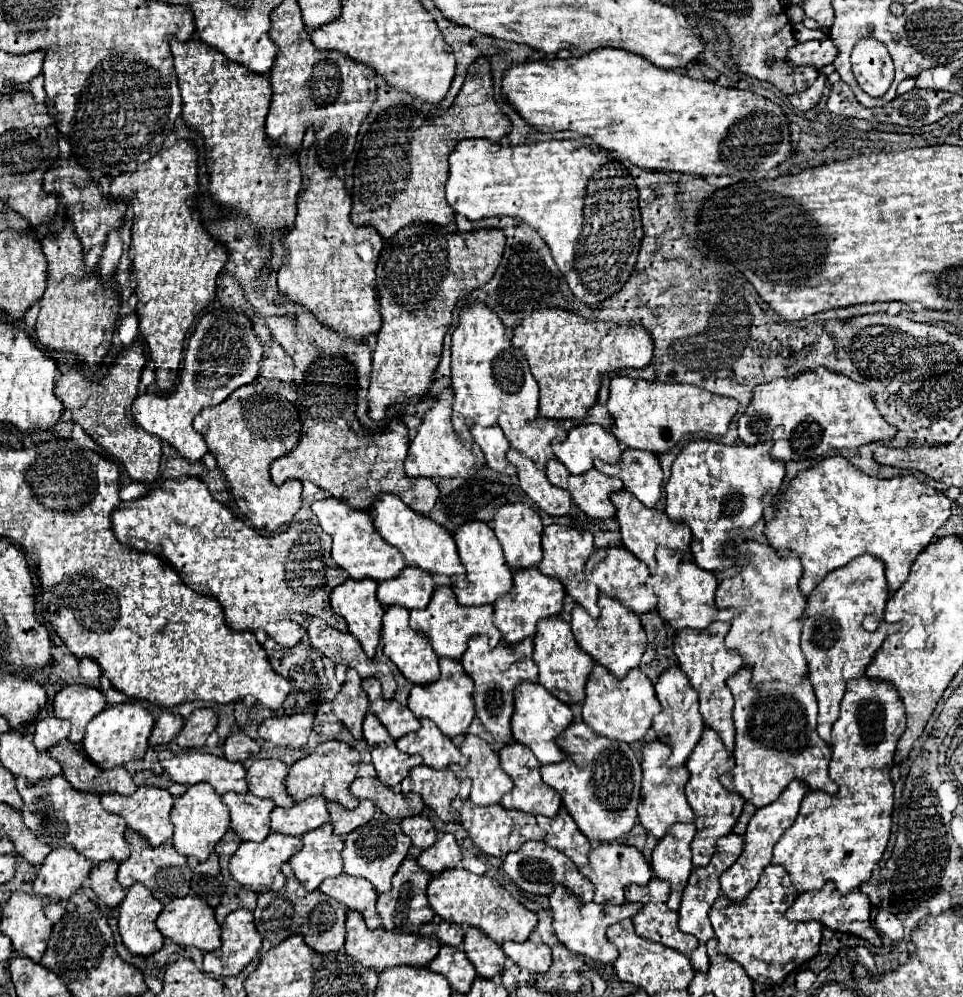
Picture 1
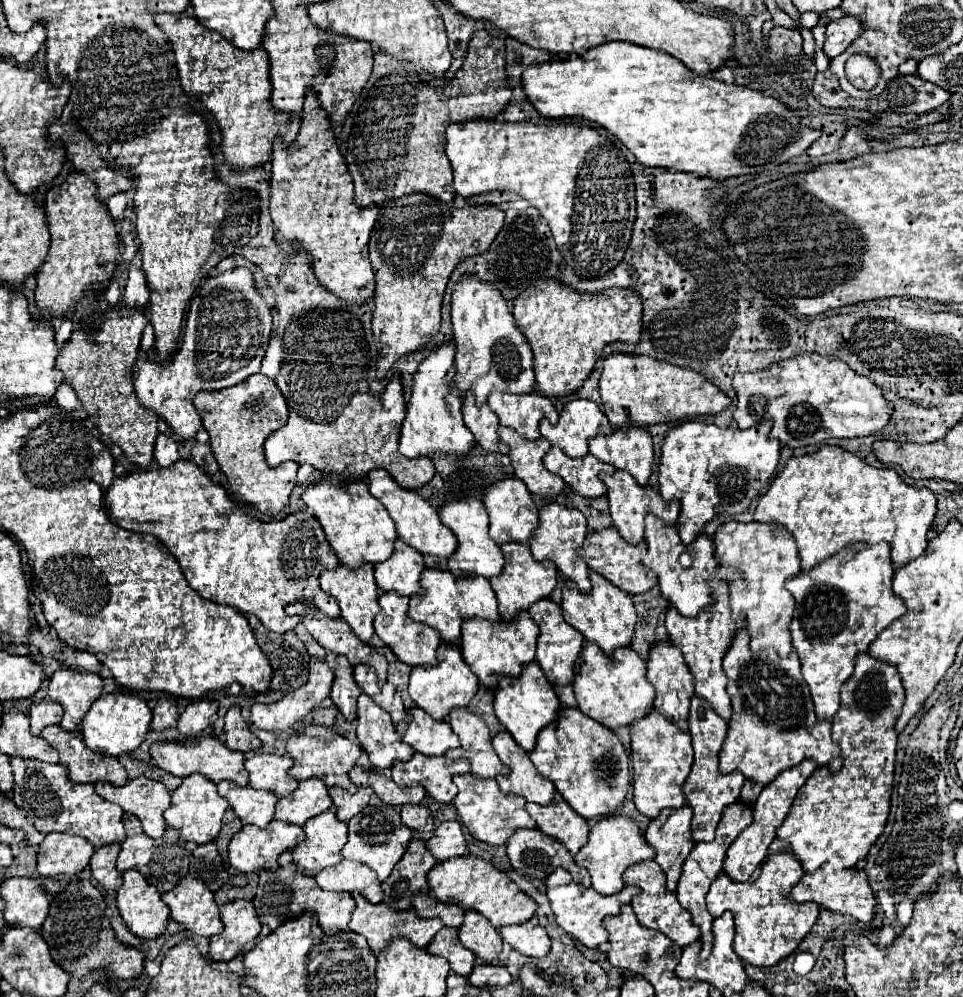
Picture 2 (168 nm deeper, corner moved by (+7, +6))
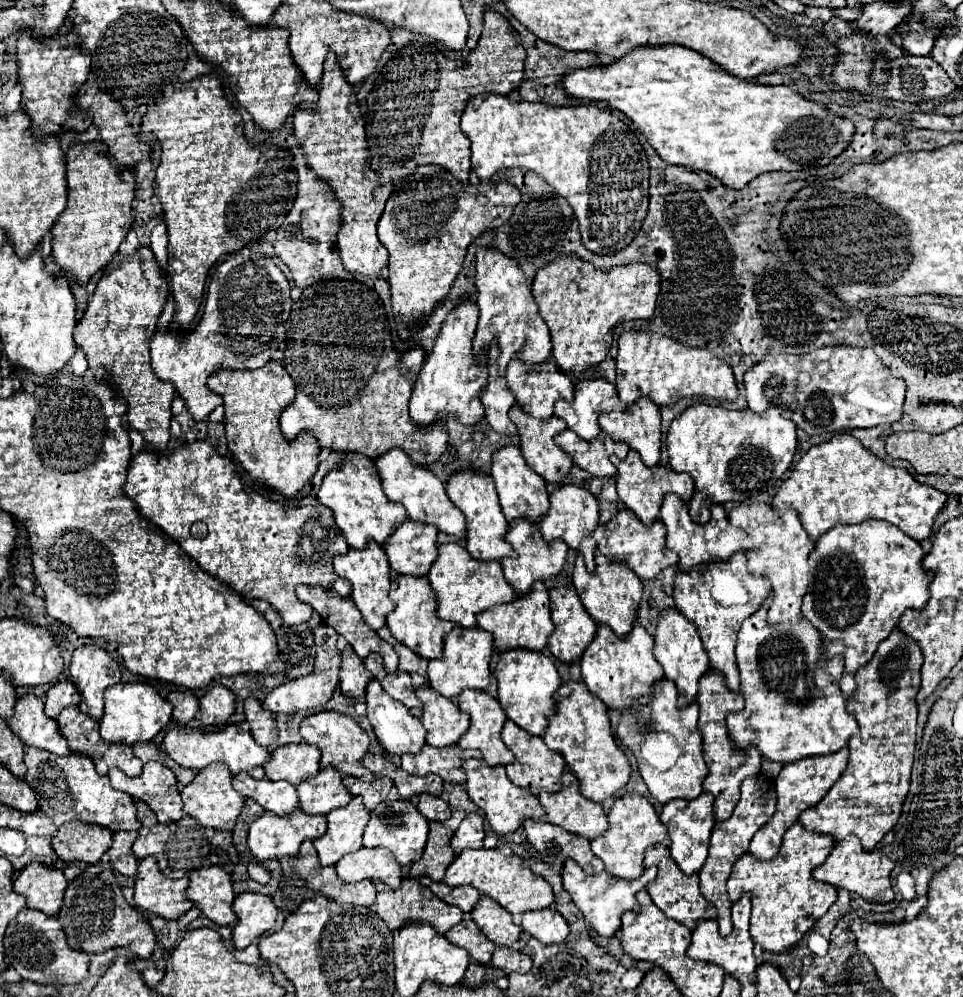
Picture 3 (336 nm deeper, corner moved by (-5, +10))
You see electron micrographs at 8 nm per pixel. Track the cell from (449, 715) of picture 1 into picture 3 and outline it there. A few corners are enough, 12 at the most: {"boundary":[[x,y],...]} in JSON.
{"boundary":[[454,627],[428,681],[452,699],[488,689],[492,633]]}

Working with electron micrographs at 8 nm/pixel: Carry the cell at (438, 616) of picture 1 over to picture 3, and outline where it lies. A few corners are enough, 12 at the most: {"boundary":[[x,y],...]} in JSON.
{"boundary":[[438,543],[428,573],[438,617],[476,615],[514,599],[498,561]]}

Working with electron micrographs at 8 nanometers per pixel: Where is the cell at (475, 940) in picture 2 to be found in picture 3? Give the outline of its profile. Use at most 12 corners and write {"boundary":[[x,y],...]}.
{"boundary":[[482,895],[470,917],[498,947],[520,939],[512,915]]}

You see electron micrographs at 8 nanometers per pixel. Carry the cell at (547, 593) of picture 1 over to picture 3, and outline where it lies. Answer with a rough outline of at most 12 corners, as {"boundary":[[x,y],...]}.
{"boundary":[[538,525],[506,533],[516,557],[502,561],[518,595],[558,575],[568,545],[546,543]]}

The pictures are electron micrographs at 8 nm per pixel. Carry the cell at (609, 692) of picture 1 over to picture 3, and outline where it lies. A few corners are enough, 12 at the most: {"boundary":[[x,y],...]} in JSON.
{"boundary":[[600,625],[580,657],[606,707],[646,703],[664,671],[652,635]]}

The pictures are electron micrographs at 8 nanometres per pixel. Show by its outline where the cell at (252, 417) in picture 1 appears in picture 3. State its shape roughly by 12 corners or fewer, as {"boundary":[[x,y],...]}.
{"boundary":[[284,365],[218,369],[228,449],[256,481],[294,497],[321,448],[288,441],[294,399]]}

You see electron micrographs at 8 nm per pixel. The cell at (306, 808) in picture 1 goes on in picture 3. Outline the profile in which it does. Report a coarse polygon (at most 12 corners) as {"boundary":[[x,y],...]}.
{"boundary":[[322,767],[298,785],[300,809],[328,815],[352,793],[336,767]]}

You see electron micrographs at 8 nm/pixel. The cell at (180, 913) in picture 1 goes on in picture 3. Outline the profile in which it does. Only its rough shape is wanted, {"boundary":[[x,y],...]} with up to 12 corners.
{"boundary":[[190,873],[186,897],[216,925],[232,925],[230,875]]}

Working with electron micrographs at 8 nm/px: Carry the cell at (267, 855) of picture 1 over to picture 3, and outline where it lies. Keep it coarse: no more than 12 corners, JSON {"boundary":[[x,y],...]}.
{"boundary":[[264,811],[248,833],[258,861],[296,855],[326,833],[324,815]]}

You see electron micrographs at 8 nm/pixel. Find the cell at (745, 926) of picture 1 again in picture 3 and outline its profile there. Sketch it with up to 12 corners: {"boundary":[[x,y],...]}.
{"boundary":[[794,823],[770,861],[744,853],[730,901],[752,893],[750,935],[796,947],[836,901],[812,881],[836,841]]}

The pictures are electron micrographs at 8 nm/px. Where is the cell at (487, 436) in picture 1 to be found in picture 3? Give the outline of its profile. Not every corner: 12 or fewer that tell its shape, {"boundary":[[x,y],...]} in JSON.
{"boundary":[[500,349],[488,351],[488,385],[480,399],[490,427],[512,435],[516,425],[508,409],[516,397],[498,371]]}

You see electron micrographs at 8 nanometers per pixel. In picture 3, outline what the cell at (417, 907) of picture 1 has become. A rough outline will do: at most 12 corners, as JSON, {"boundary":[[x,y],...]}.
{"boundary":[[430,823],[424,855],[412,865],[412,879],[442,881],[456,857],[454,831]]}

